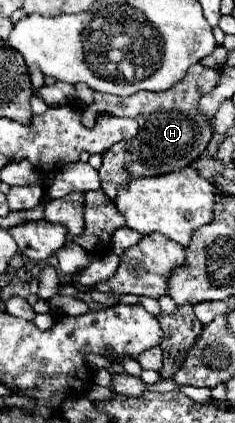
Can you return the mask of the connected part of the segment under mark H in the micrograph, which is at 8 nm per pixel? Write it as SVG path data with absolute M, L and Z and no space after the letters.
M200 63L196 67L188 69L188 75L176 87L170 87L168 91L138 91L130 97L116 97L116 95L104 95L94 93L94 103L88 105L88 115L94 115L94 111L118 111L118 105L126 105L126 111L140 111L138 113L138 125L142 127L138 137L134 141L128 141L126 145L110 147L104 153L102 167L100 167L100 179L102 179L102 191L114 199L116 187L128 183L136 177L148 177L148 175L164 175L178 171L180 167L190 165L196 157L202 155L202 151L208 147L212 139L212 127L206 117L202 117L196 111L200 95L210 91L218 81L218 71L208 69Z

